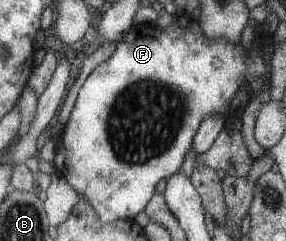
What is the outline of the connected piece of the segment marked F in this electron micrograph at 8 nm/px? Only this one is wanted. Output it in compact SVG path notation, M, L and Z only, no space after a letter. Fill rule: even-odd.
M174 16L172 24L164 30L157 30L150 23L133 23L124 38L116 43L110 58L88 74L80 86L67 124L57 136L53 159L56 174L64 177L76 193L88 200L104 224L133 219L144 209L158 181L179 170L200 122L213 113L231 114L229 102L243 80L251 89L249 98L258 96L263 83L268 85L269 62L262 60L261 52L257 53L252 44L243 51L240 42L234 45L223 39L206 39L198 24L190 18L186 18L186 26L182 22L184 16Z

